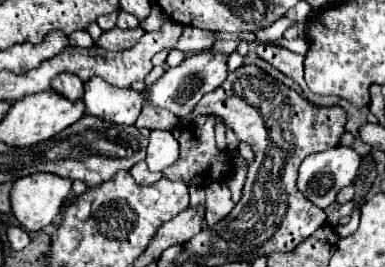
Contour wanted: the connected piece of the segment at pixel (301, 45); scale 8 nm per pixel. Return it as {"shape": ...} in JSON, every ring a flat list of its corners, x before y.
{"shape":[[299,37,292,41,282,38,278,41,273,41,271,44,286,47,287,49,290,49,290,51,304,56,307,54,309,49,309,44,307,40,302,37]]}

